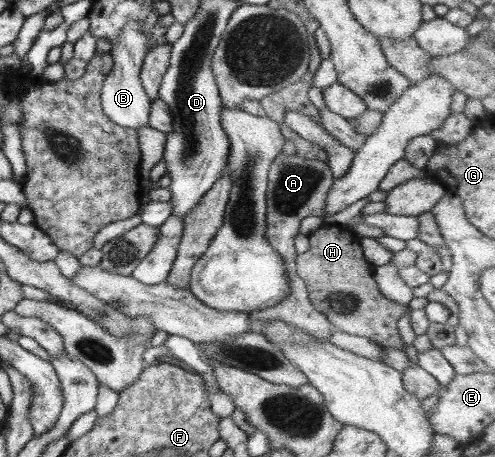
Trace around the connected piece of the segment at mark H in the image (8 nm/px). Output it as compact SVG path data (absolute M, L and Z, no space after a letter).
M328 224L310 234L308 242L308 249L298 254L295 261L312 307L342 332L368 338L382 348L405 350L397 325L406 307L380 293L373 277L374 266L364 258L357 234L346 226Z

